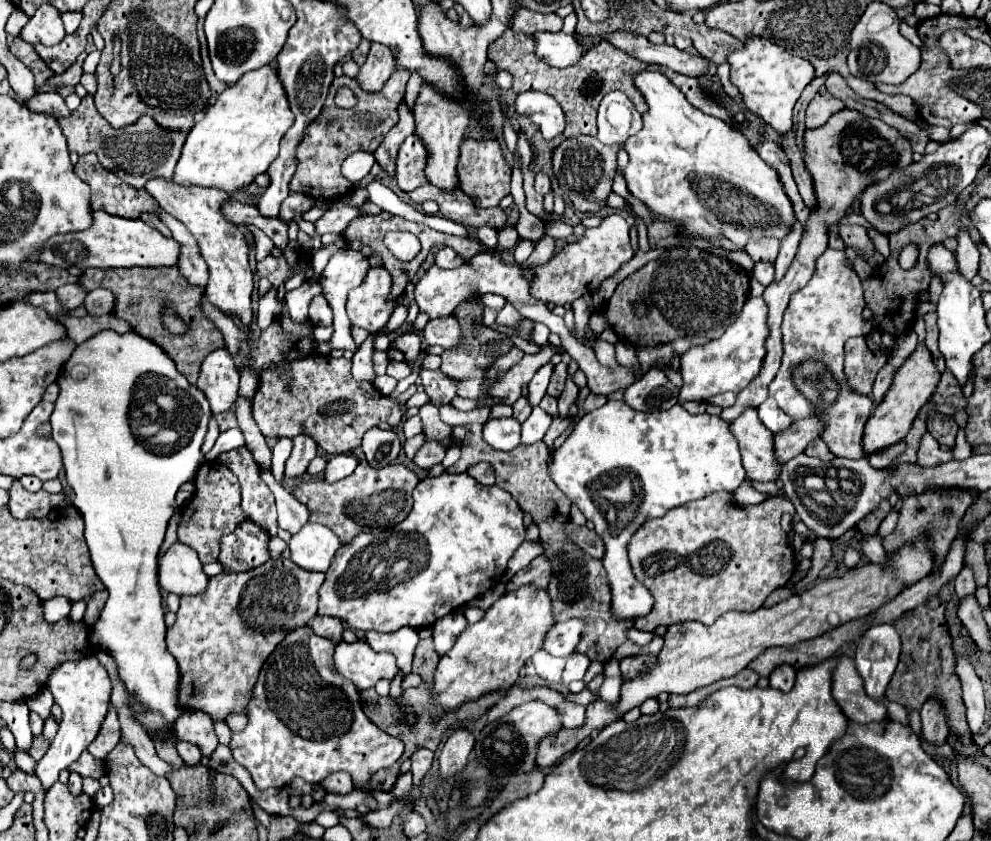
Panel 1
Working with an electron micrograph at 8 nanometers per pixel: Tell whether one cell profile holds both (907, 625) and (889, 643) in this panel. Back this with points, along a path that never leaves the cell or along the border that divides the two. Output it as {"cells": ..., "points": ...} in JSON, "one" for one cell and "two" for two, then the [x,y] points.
{"cells":"two","points":[[885,701],[885,693],[896,671],[901,652],[901,638],[893,623]]}

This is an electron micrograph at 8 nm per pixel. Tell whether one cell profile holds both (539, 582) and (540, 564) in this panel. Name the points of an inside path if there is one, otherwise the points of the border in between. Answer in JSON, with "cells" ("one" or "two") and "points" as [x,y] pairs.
{"cells":"one","points":[[536,573]]}

